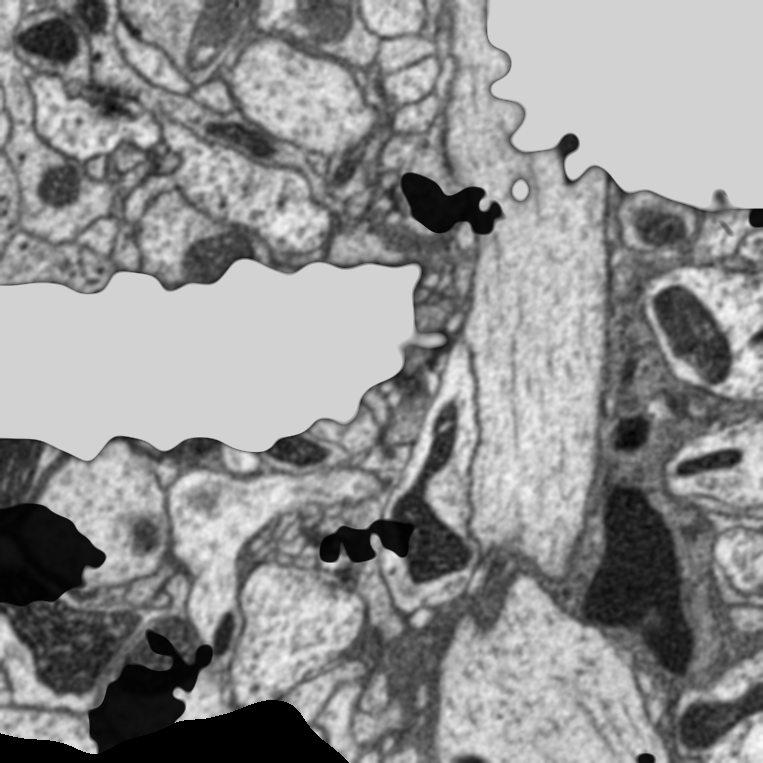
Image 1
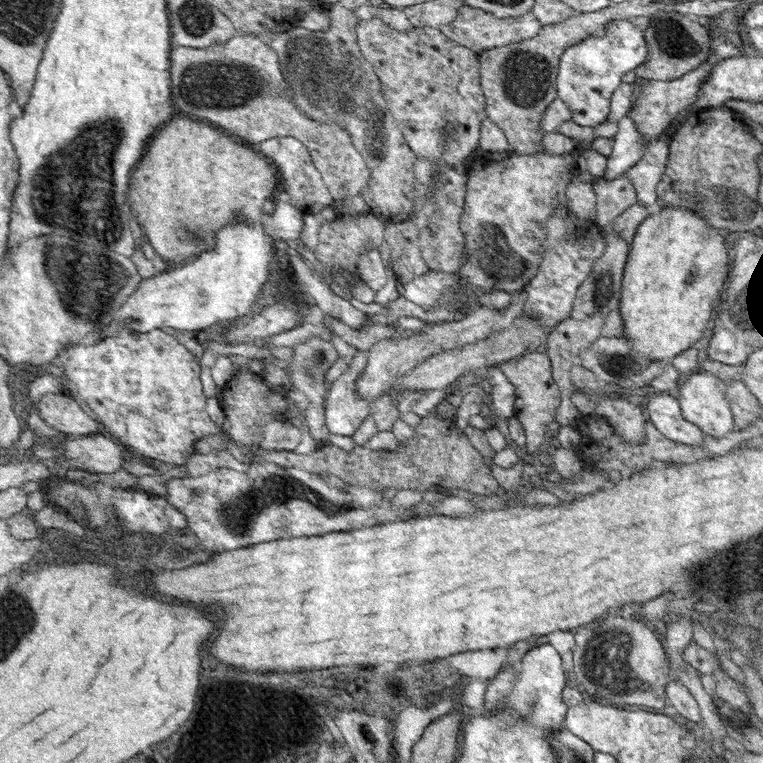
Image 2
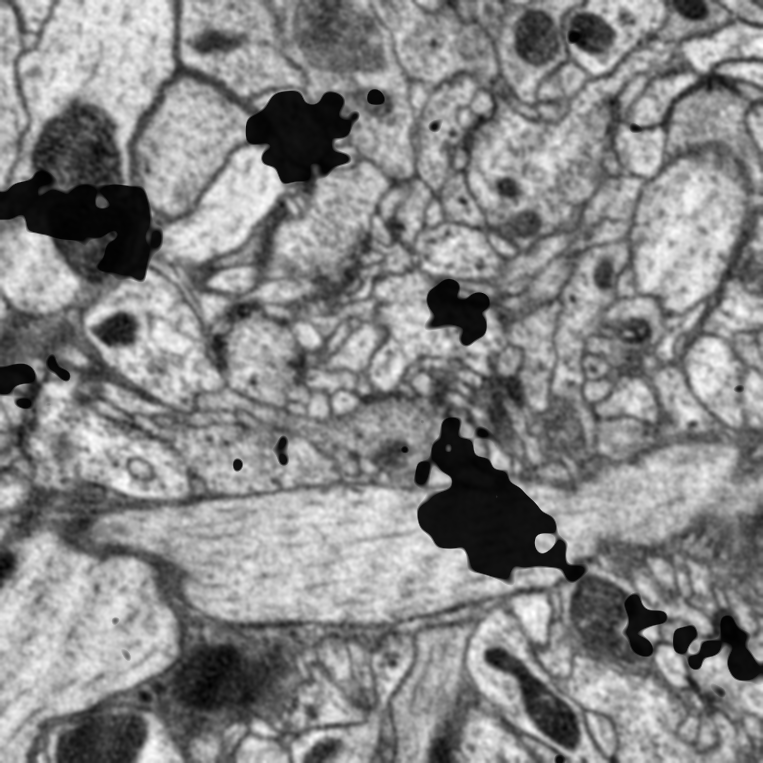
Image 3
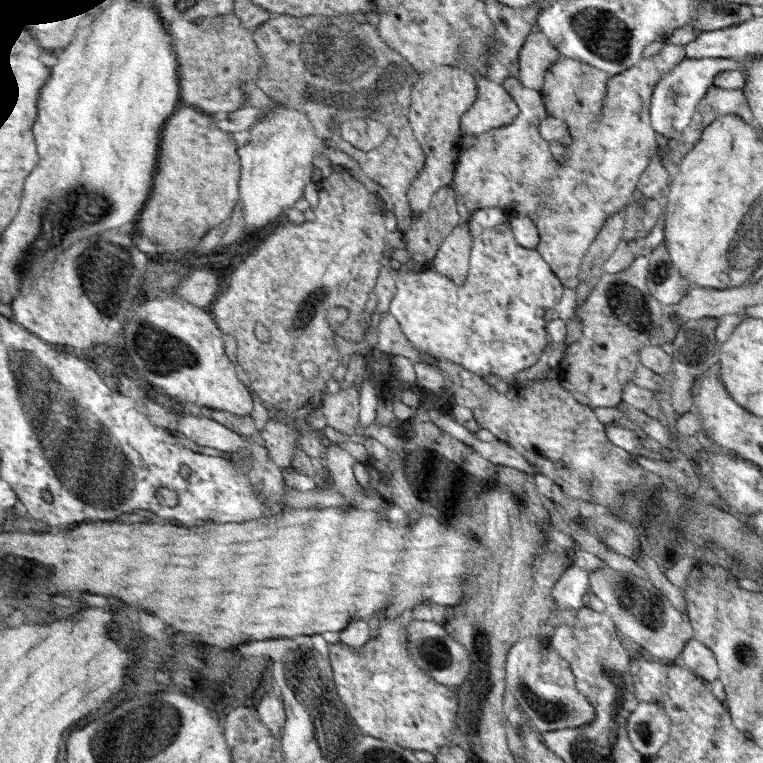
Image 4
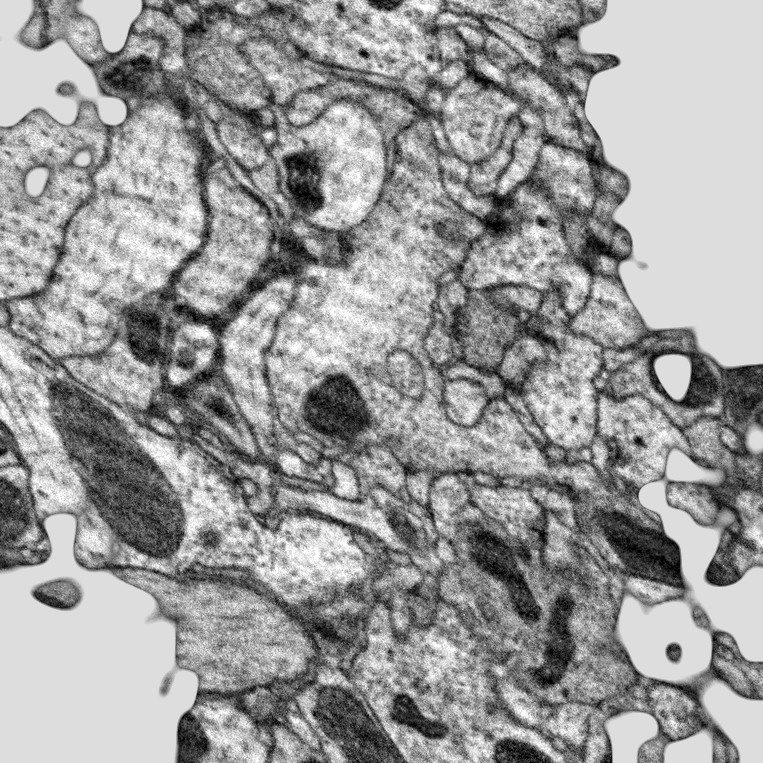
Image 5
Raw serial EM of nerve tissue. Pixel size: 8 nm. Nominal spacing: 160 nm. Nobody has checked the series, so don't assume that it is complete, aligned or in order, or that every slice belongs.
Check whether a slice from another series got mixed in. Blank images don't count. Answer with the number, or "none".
none

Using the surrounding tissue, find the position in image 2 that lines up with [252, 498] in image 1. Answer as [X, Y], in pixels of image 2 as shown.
[249, 324]

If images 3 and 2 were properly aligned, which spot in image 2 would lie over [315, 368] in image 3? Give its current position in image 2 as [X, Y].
[326, 420]

